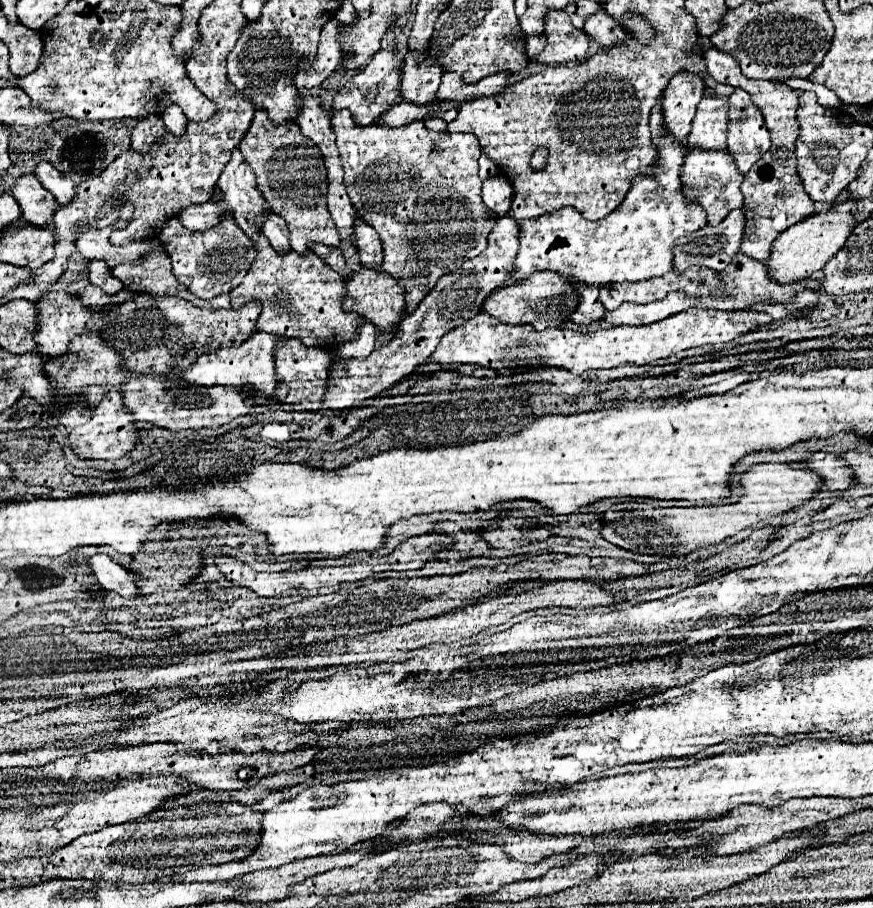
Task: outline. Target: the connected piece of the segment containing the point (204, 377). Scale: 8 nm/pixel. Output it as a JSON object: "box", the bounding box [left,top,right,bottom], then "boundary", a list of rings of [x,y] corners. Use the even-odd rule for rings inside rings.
{"box":[183,333,277,399],"boundary":[[[255,333],[245,343],[233,345],[227,349],[217,349],[201,355],[189,371],[183,373],[183,381],[191,385],[233,385],[233,387],[257,387],[257,391],[263,395],[263,399],[271,397],[271,391],[275,389],[275,361],[271,359],[273,347],[277,343],[277,335],[271,333]]]}

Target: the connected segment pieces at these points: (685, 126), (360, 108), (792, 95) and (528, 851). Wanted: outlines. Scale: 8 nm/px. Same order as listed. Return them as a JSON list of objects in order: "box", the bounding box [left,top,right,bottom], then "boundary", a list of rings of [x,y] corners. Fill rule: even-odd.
[{"box":[663,71,705,143],"boundary":[[[685,71],[683,75],[675,75],[663,91],[663,127],[675,137],[677,143],[689,135],[691,121],[695,117],[699,101],[703,99],[703,93],[705,85],[701,77]]]},{"box":[335,23,403,125],"boundary":[[[393,23],[387,33],[381,39],[381,49],[373,55],[373,59],[369,61],[369,65],[359,71],[355,77],[351,77],[351,81],[345,83],[345,87],[335,95],[335,111],[337,109],[349,109],[353,113],[353,119],[359,125],[373,125],[377,123],[379,115],[383,115],[385,111],[389,111],[393,105],[403,103],[403,95],[401,95],[401,61],[397,59],[397,25]]]},{"box":[705,45,815,261],"boundary":[[[713,45],[705,51],[705,61],[709,75],[717,83],[727,83],[731,87],[739,87],[751,95],[751,101],[755,107],[763,113],[765,125],[771,133],[771,149],[749,169],[745,175],[745,181],[741,185],[741,191],[745,195],[745,233],[743,233],[743,243],[741,251],[757,261],[765,261],[769,257],[771,243],[779,233],[783,233],[787,227],[803,221],[805,217],[815,215],[813,201],[803,189],[803,183],[797,175],[797,165],[795,165],[795,141],[799,137],[799,123],[795,117],[795,111],[799,107],[797,93],[791,91],[789,87],[783,87],[783,83],[777,81],[757,81],[749,79],[741,73],[739,63],[733,55],[723,53],[715,49]]]},{"box":[495,829,581,863],"boundary":[[[507,829],[501,835],[495,835],[497,843],[505,845],[507,857],[521,863],[537,863],[551,855],[561,855],[579,847],[581,835],[539,835]]]}]

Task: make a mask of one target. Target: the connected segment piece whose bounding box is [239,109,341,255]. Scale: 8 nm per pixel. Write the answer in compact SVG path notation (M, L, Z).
M255 109L251 131L239 145L247 165L257 175L257 187L271 205L271 209L287 221L291 231L291 247L303 255L311 243L339 247L339 233L327 211L327 171L319 147L299 133L295 121L275 125L265 109Z

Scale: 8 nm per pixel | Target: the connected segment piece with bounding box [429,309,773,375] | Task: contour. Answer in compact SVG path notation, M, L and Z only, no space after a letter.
M695 309L695 311L683 311L679 315L667 317L661 323L653 323L653 325L641 325L641 327L611 327L611 329L599 329L593 333L581 333L581 331L569 331L563 327L553 327L547 331L533 331L533 327L511 327L505 323L499 323L497 319L493 319L491 315L487 315L485 311L481 311L479 315L475 315L473 319L469 319L463 327L449 331L447 335L443 335L441 343L437 345L435 353L429 357L435 363L443 363L445 367L451 363L473 363L473 365L481 365L481 367L489 367L489 369L503 369L503 367L561 367L571 371L573 375L583 375L589 369L603 369L603 365L607 367L619 367L625 363L635 363L635 365L647 365L653 363L657 359L665 359L677 351L683 349L691 349L691 347L701 347L701 345L715 345L715 343L727 343L737 339L743 333L749 331L757 331L759 327L763 327L765 323L771 323L771 315L769 313L757 313L757 311L703 311L703 309Z

